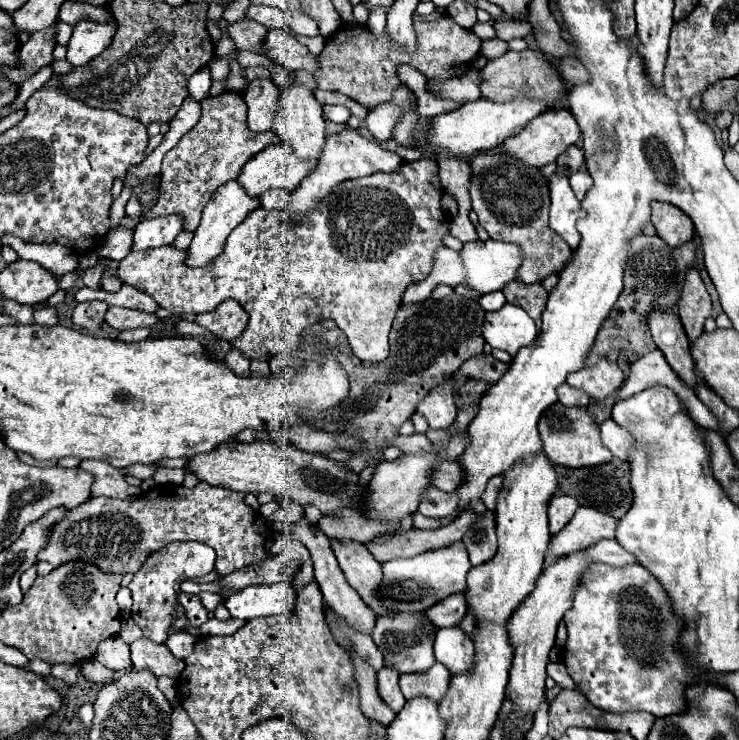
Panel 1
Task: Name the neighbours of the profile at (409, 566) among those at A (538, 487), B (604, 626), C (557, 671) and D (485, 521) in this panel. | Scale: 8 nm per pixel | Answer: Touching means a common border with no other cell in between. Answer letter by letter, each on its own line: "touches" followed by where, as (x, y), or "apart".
A: touches (465, 579)
B: apart
C: apart
D: touches (467, 552)

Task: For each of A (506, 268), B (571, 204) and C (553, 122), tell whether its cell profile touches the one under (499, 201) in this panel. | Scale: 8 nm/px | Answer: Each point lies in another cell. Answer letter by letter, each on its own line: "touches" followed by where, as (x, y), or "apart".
A: touches (518, 247)
B: touches (548, 219)
C: touches (518, 159)

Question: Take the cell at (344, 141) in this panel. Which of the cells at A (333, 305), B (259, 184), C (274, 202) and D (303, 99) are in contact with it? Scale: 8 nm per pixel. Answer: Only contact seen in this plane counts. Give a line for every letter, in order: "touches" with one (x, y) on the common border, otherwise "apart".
A: touches (337, 186)
B: touches (305, 175)
C: touches (288, 201)
D: touches (323, 147)

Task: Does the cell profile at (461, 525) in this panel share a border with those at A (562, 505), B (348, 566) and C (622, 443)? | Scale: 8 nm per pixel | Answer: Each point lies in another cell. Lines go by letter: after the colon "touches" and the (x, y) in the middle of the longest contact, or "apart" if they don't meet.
A: apart
B: touches (372, 554)
C: apart

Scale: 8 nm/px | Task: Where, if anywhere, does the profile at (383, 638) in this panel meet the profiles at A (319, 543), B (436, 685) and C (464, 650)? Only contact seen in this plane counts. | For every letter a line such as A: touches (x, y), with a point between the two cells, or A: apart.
A: touches (374, 625)
B: touches (419, 672)
C: touches (433, 646)

